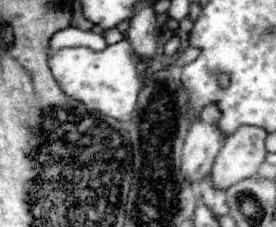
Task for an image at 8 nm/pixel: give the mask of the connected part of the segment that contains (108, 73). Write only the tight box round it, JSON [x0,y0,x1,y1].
[50,40,142,122]

